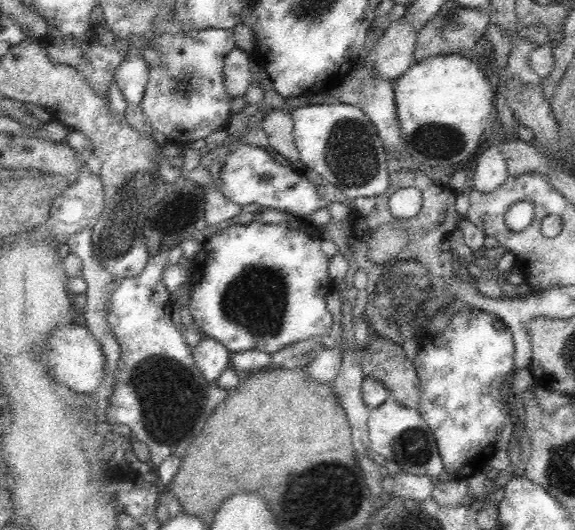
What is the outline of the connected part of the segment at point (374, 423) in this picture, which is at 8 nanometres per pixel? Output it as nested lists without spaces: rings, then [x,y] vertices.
[[[393,399],[385,400],[379,407],[370,410],[368,417],[368,436],[371,454],[395,462],[401,471],[429,476],[436,480],[444,471],[444,464],[433,432],[423,421],[419,410],[405,407]]]

